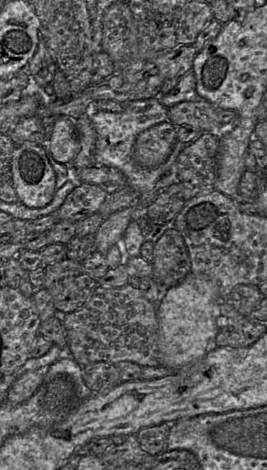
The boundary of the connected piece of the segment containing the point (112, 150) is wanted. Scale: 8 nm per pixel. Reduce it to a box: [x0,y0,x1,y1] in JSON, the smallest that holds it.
[90,71,203,194]

